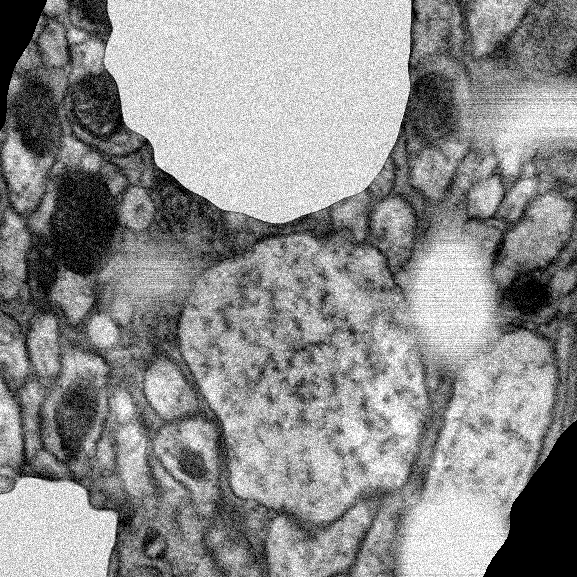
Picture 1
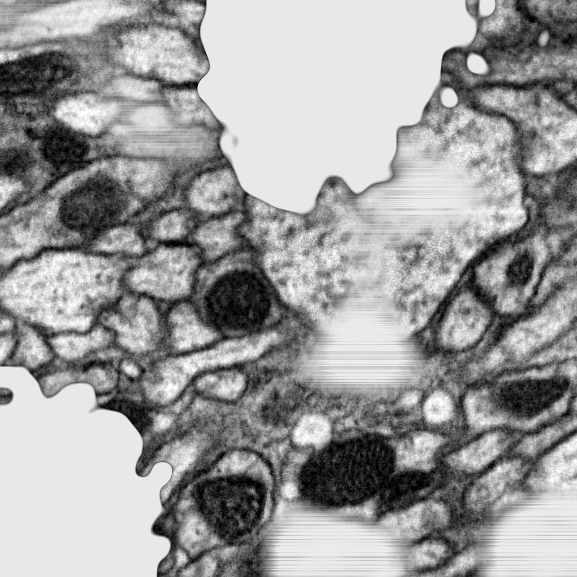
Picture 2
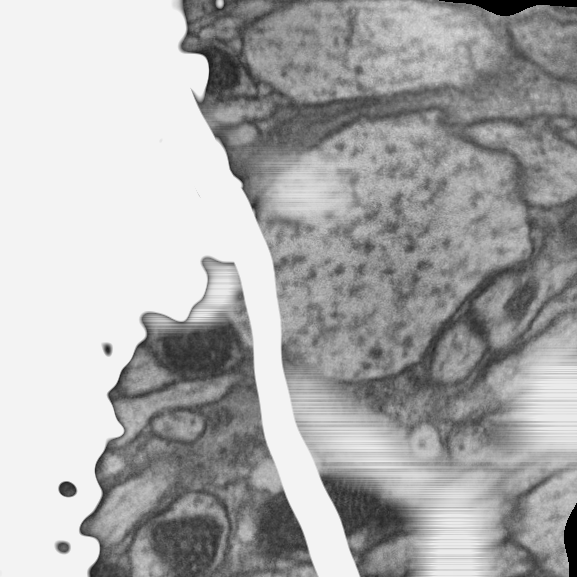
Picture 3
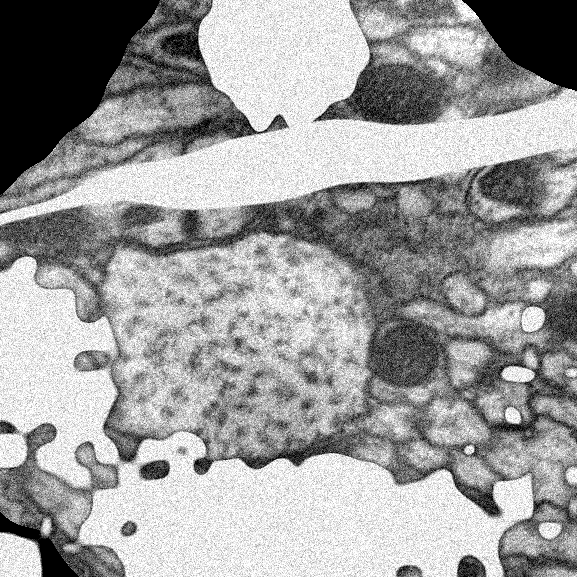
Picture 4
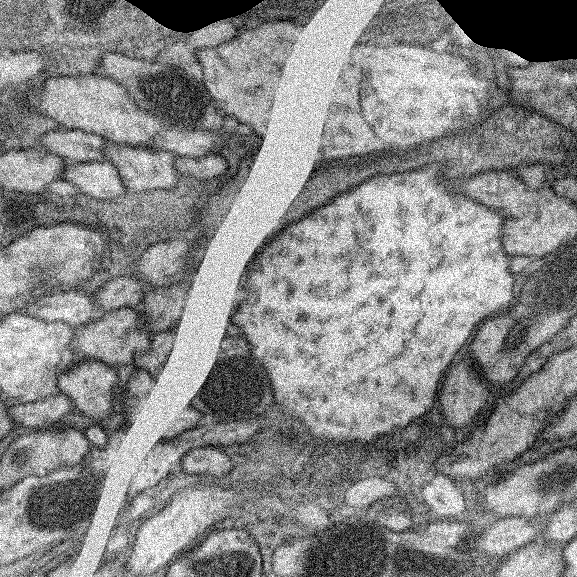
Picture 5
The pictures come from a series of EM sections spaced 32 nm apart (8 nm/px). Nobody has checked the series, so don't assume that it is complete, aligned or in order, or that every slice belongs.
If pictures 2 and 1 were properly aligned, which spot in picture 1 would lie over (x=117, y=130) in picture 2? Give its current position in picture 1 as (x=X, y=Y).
(x=490, y=160)

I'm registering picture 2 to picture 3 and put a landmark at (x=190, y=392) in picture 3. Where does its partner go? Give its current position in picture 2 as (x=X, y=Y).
(x=229, y=351)

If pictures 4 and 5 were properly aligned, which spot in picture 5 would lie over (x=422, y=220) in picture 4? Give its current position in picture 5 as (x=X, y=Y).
(x=286, y=503)

